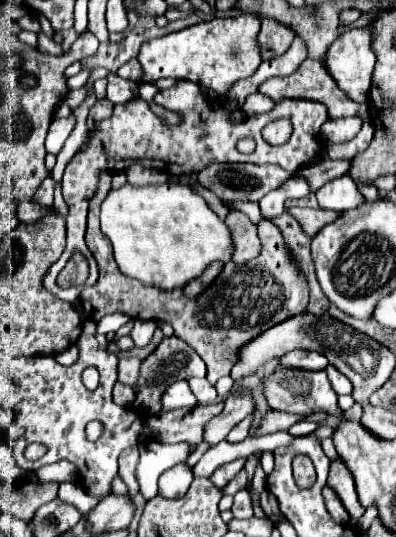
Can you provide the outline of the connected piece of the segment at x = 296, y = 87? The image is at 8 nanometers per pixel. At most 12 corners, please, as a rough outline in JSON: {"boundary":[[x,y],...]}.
{"boundary":[[304,60],[260,92],[274,102],[318,100],[332,118],[370,118],[368,102],[338,90],[326,64]]}

